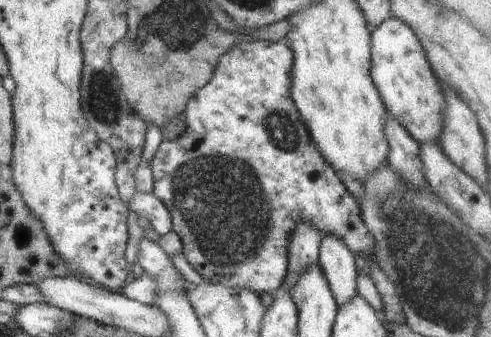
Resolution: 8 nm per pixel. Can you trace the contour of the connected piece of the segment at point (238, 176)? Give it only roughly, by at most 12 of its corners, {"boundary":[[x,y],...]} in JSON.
{"boundary":[[236,44],[150,162],[206,282],[275,295],[300,224],[376,242],[292,100]]}

